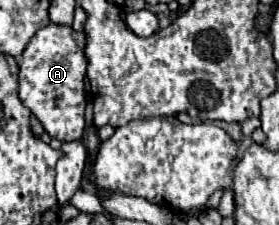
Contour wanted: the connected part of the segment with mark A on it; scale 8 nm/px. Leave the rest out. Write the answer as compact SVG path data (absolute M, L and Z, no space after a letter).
M49 24L35 32L35 36L29 40L27 48L19 58L19 98L31 110L31 114L37 116L45 132L61 142L79 140L85 130L85 74L87 74L85 44L87 44L85 32L77 32L73 26L65 24Z

